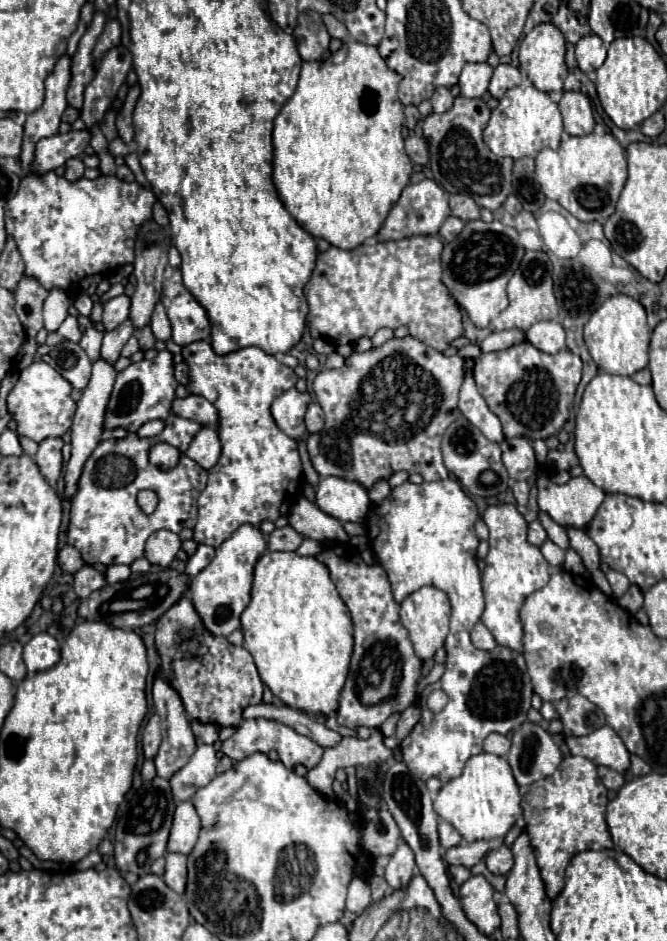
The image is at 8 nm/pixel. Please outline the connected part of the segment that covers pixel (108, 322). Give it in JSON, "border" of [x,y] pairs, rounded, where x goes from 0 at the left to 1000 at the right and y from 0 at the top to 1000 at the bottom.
{"border":[[[175,313],[157,322],[157,330],[154,330],[157,352],[172,350],[175,345],[181,345],[181,341],[193,337],[193,324],[196,324],[196,318],[190,313]]]}

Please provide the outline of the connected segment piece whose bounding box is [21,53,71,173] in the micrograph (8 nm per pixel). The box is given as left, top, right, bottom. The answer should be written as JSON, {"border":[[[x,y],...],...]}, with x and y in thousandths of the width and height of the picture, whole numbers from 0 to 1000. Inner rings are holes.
{"border":[[[91,58],[79,71],[79,75],[67,84],[67,109],[61,116],[40,122],[37,129],[37,146],[34,146],[34,160],[31,160],[31,175],[34,184],[43,182],[49,171],[49,154],[61,146],[76,146],[85,141],[91,122],[100,116],[100,92],[106,86],[106,63],[103,58]]]}

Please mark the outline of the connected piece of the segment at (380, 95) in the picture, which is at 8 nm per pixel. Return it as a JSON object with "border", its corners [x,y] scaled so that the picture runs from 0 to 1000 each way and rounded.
{"border":[[[520,41],[520,44],[514,44],[511,52],[505,56],[496,56],[490,63],[454,67],[451,82],[448,82],[448,88],[445,88],[445,95],[442,95],[439,103],[424,112],[424,116],[418,118],[418,122],[409,129],[409,194],[412,194],[412,201],[418,205],[418,211],[424,214],[430,224],[439,228],[439,233],[460,248],[466,248],[469,252],[481,252],[481,254],[493,256],[499,262],[532,265],[547,254],[559,252],[565,248],[565,243],[571,243],[571,239],[574,239],[583,222],[589,220],[589,216],[595,216],[595,209],[601,207],[604,199],[613,194],[616,171],[613,171],[613,167],[607,162],[607,149],[601,143],[601,135],[606,134],[607,123],[606,113],[595,103],[598,86],[601,86],[601,80],[580,71],[580,67],[571,63],[565,50],[535,46],[532,41]]]}

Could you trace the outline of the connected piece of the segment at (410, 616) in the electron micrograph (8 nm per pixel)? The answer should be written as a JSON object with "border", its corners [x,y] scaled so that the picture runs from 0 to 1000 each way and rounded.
{"border":[[[631,624],[628,628],[616,630],[604,641],[601,641],[601,662],[607,664],[607,668],[616,675],[622,694],[631,700],[646,700],[652,696],[652,692],[658,688],[664,688],[667,677],[673,673],[673,651],[676,651],[676,643],[670,632],[655,626],[655,624]]]}

